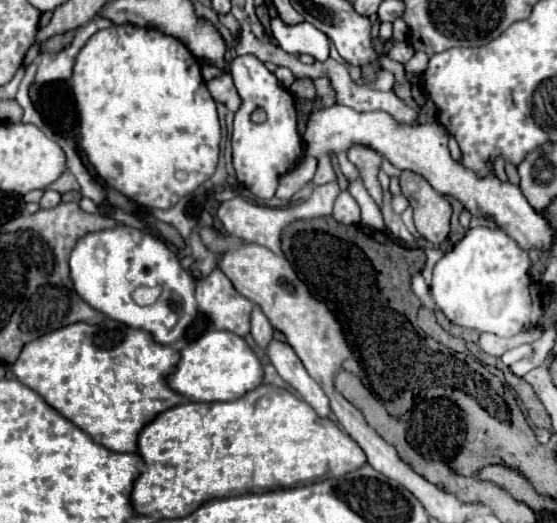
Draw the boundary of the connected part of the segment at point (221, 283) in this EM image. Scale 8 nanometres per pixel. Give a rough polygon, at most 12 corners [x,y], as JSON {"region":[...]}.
{"region":[[219,268],[197,280],[199,312],[217,330],[249,334],[253,304]]}

